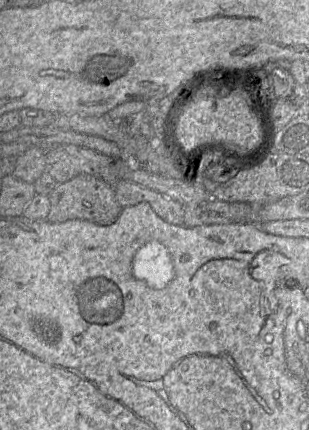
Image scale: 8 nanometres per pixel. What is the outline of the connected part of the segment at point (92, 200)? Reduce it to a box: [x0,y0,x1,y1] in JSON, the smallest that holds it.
[46,174,123,226]

